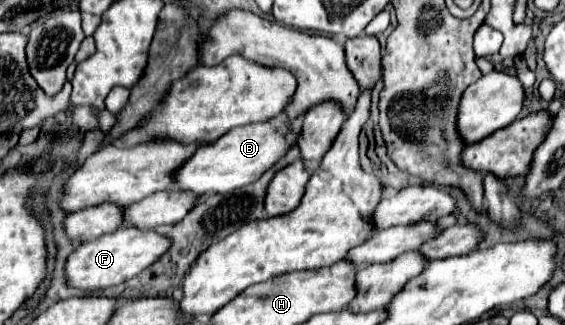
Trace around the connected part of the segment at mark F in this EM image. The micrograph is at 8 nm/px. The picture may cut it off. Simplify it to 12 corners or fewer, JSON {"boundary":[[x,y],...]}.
{"boundary":[[135,227],[81,243],[67,285],[101,291],[139,275],[169,239]]}

